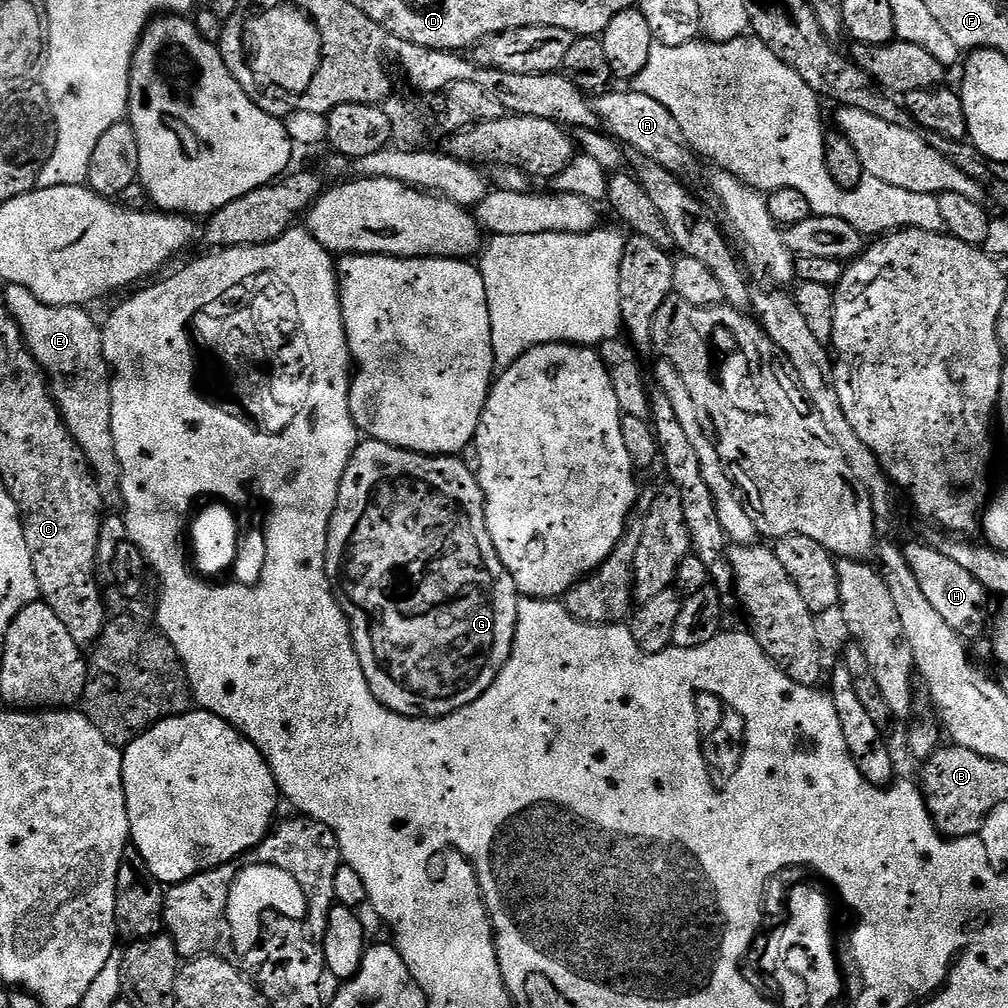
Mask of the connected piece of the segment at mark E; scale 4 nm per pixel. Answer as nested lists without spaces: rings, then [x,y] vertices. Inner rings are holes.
[[[5,283],[2,303],[10,310],[16,319],[16,326],[20,335],[24,337],[24,345],[32,359],[40,365],[40,371],[48,377],[52,390],[52,397],[56,399],[56,408],[68,427],[68,432],[78,442],[84,440],[111,441],[112,427],[110,426],[110,406],[112,405],[112,377],[106,358],[104,357],[104,333],[99,323],[92,321],[88,312],[83,312],[83,307],[72,304],[47,304],[40,300],[26,286],[21,284]]]

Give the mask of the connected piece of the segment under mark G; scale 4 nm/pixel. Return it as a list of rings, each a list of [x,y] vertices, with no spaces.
[[[373,438],[361,439],[344,468],[336,509],[328,527],[328,545],[324,555],[328,581],[336,595],[336,601],[344,609],[348,626],[352,629],[352,645],[358,654],[362,674],[366,674],[366,682],[370,682],[374,698],[378,698],[390,709],[398,710],[403,706],[413,713],[424,714],[427,713],[427,708],[434,707],[439,700],[448,700],[451,696],[466,691],[479,678],[480,671],[487,666],[488,659],[495,654],[496,648],[507,649],[516,632],[516,607],[519,606],[521,597],[514,578],[510,578],[494,550],[494,542],[490,542],[484,517],[484,495],[476,473],[469,465],[467,468],[462,461],[456,459],[460,458],[452,454],[416,452]]]

